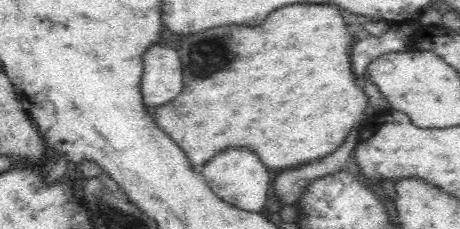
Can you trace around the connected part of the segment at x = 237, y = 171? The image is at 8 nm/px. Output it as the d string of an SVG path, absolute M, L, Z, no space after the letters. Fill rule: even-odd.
M237 148L237 152L225 152L223 156L217 154L205 163L201 174L214 194L220 196L225 202L241 210L251 212L263 210L267 202L271 176L269 176L269 169L261 163L259 157L253 156L253 152L241 152L241 148Z

